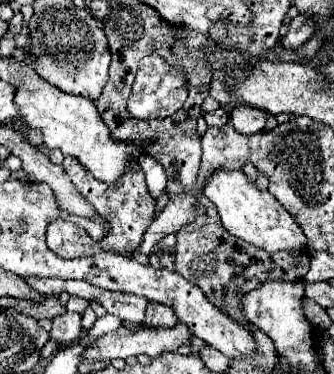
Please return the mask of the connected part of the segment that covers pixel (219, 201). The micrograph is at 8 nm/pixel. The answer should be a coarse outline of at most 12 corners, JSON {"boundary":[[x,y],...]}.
{"boundary":[[241,170],[203,194],[229,234],[269,252],[307,246],[291,214]]}

